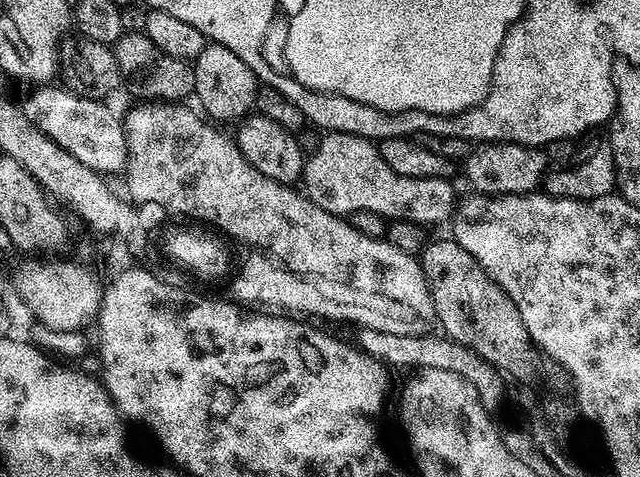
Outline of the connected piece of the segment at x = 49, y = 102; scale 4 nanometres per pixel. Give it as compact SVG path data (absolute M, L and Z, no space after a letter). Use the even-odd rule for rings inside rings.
M38 86L31 94L24 107L28 118L34 121L48 138L52 138L72 158L84 162L94 172L121 173L126 167L126 133L121 119L114 117L109 103L100 100L89 100L87 96L70 91L65 86Z

